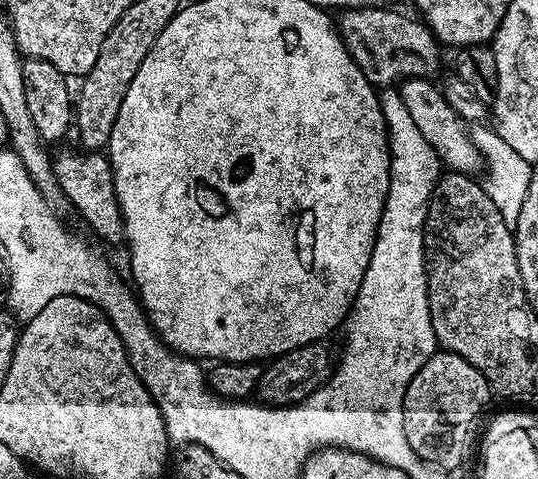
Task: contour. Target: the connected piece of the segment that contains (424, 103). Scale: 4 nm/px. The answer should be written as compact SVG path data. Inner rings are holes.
M407 77L401 82L400 92L404 99L404 107L408 107L416 127L420 127L420 135L432 143L439 162L447 170L456 173L477 174L483 168L484 158L482 152L476 148L470 138L470 129L467 122L452 107L448 107L448 99L444 99L441 88L433 80L425 77Z

